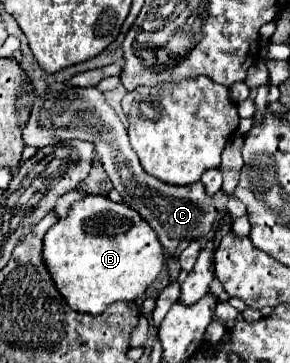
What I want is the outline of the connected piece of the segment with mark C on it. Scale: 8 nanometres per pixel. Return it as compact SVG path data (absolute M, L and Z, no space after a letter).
M56 82L50 84L40 98L36 98L28 126L24 130L24 142L34 148L44 148L70 138L94 144L96 156L104 166L106 174L110 176L114 188L154 228L160 244L170 254L174 254L176 246L182 240L208 236L216 224L218 210L230 212L232 218L240 218L246 214L244 204L236 200L232 194L224 194L220 190L214 196L208 196L202 182L190 186L174 186L174 184L164 184L162 180L156 180L150 174L146 174L138 162L138 156L130 148L128 134L122 120L116 116L114 108L106 102L104 94L98 88L76 88L66 82L64 84Z

